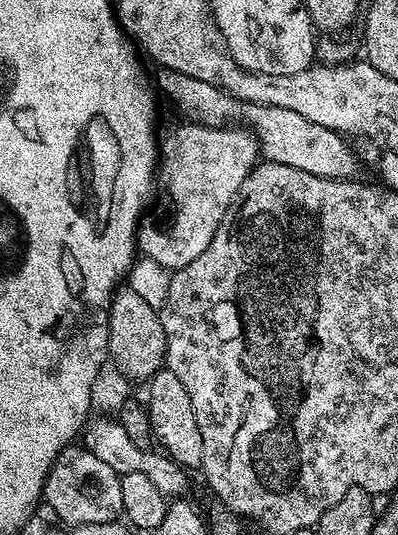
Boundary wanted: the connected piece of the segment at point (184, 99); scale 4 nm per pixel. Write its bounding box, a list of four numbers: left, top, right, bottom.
[153,68,359,179]

